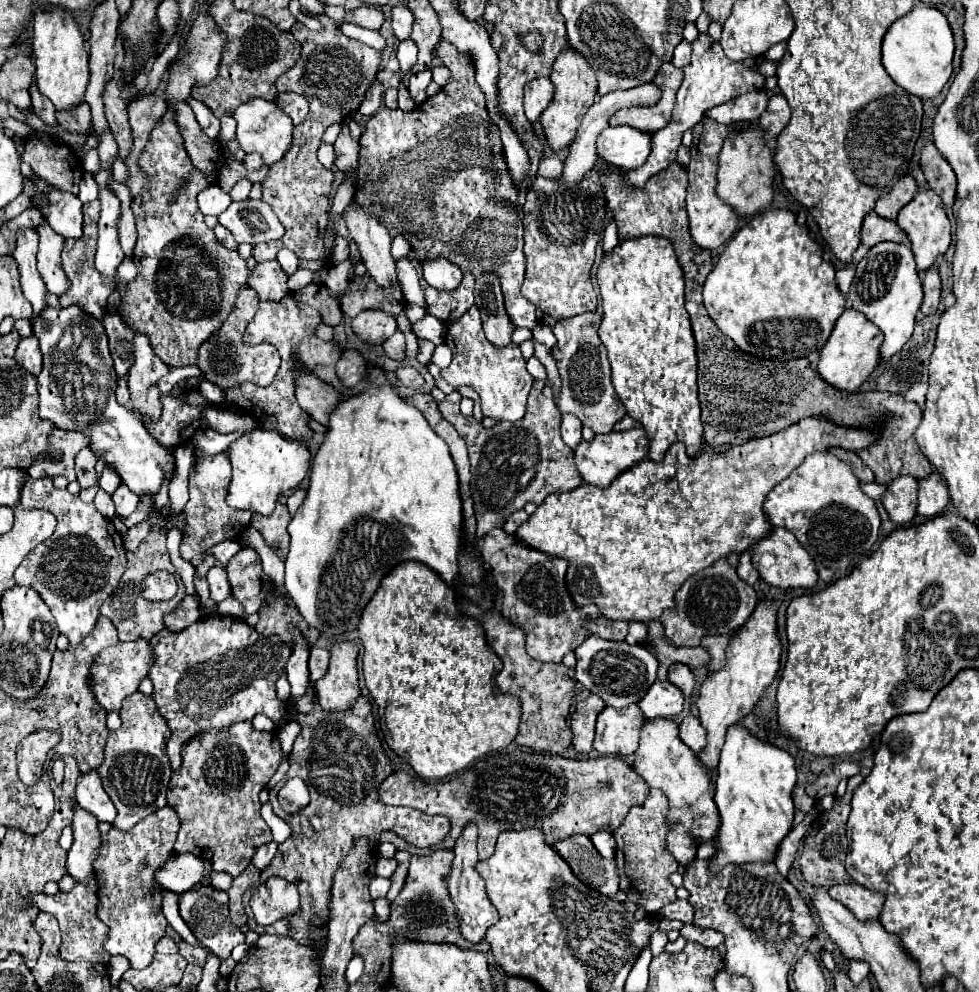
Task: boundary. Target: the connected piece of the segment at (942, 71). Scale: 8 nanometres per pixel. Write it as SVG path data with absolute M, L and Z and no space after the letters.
M913 7L905 17L893 21L887 29L881 45L881 61L889 77L899 87L921 99L931 99L941 93L953 73L953 51L953 33L945 15L935 7Z

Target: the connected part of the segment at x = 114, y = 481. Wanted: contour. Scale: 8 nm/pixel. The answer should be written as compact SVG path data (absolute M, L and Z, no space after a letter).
M107 467L103 469L103 475L99 479L99 487L105 491L105 493L113 493L117 489L117 485L121 483L121 479L117 479L117 475L113 475L113 471L109 471Z

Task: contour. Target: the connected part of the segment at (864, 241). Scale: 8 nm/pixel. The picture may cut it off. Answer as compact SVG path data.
M869 213L863 219L863 227L861 227L861 245L873 247L881 241L895 241L895 243L909 243L907 235L897 227L897 223L881 219L877 213Z

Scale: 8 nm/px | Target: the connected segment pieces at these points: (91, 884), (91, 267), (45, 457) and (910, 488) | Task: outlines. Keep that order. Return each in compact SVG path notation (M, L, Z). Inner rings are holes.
M91 877L87 885L75 881L69 893L57 893L57 895L39 893L33 895L31 899L31 903L35 903L39 911L45 911L57 919L62 937L59 955L67 961L89 961L101 965L107 965L109 961L109 953L103 949L107 927L95 917L95 887L97 887L97 879Z
M97 199L91 201L91 203L85 203L83 205L83 213L85 213L85 221L83 221L83 237L81 239L65 239L65 247L63 247L63 253L61 253L61 267L65 271L65 277L69 279L71 287L59 295L59 303L63 307L69 307L69 305L79 305L81 309L85 309L87 313L91 313L93 317L101 319L103 313L105 313L105 307L107 307L107 299L109 295L115 291L115 285L111 283L111 279L107 275L101 275L97 269L95 269L95 263L93 263L93 257L95 257L95 245L97 245L97 219L99 219L99 203Z
M53 427L49 433L49 445L47 445L47 451L51 453L43 451L41 455L37 455L37 459L27 469L29 477L41 479L41 477L63 475L67 481L75 481L73 459L87 445L89 445L89 439L85 439L85 435L77 431L61 431Z
M911 475L893 479L887 485L881 503L895 525L907 525L917 513L917 479Z

